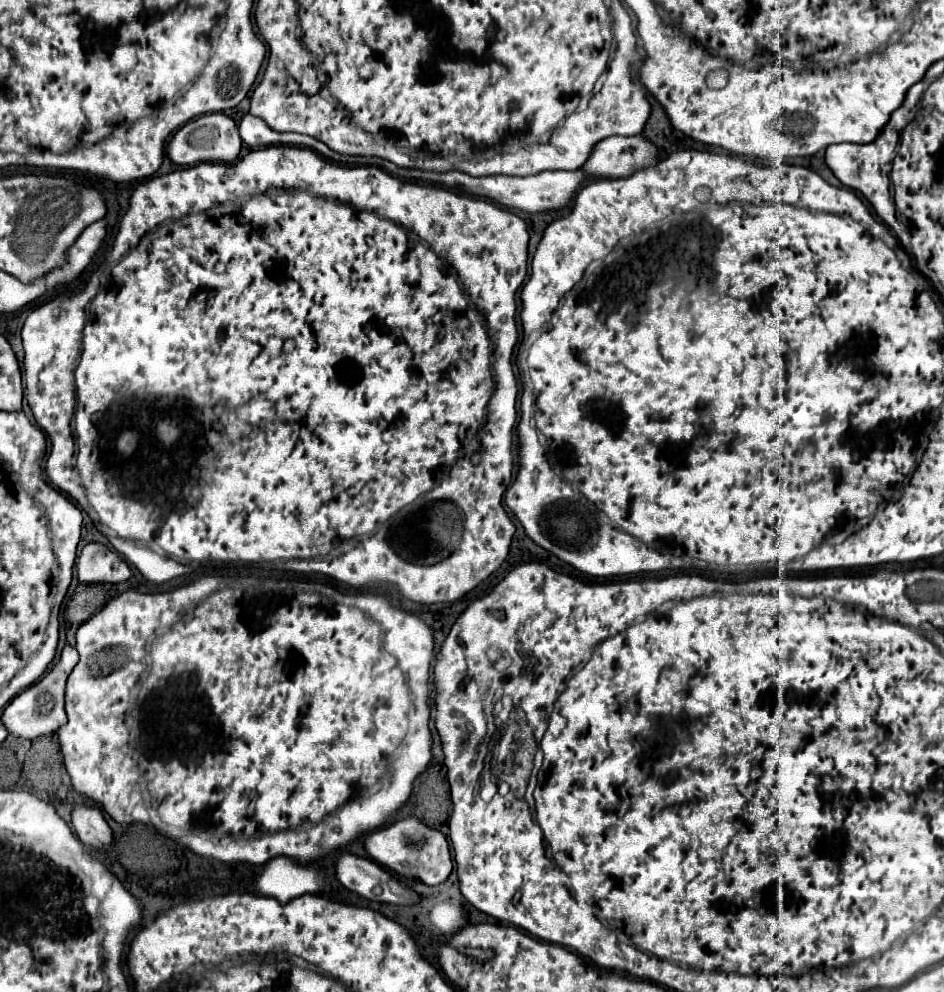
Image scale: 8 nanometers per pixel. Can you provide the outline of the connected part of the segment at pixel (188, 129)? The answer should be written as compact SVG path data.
M210 113L198 119L188 121L182 129L178 129L168 143L168 157L178 165L196 165L198 161L222 161L232 163L238 159L242 147L242 139L236 123L222 113Z

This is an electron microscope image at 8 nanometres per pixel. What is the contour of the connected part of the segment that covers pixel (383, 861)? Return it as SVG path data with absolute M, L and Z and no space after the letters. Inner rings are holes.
M406 817L406 819L394 821L384 829L372 831L366 837L366 851L376 863L390 867L392 871L396 871L406 879L420 879L426 885L440 885L452 873L452 859L450 859L446 837L440 831L426 827L414 817Z

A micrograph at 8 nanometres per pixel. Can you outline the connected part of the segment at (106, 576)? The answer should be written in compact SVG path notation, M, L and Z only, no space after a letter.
M88 543L78 557L78 579L84 583L120 583L130 577L128 563L102 543Z

